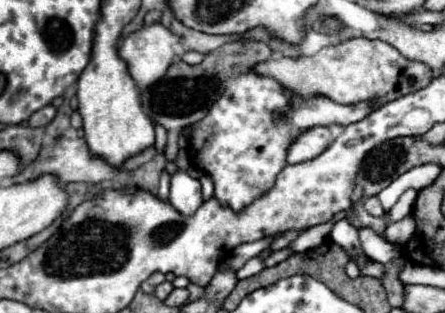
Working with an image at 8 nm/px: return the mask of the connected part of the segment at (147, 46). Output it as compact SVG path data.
M156 21L152 25L142 25L138 31L120 39L118 55L120 55L120 59L126 61L130 77L134 79L136 87L144 91L146 87L150 87L150 83L156 83L158 79L162 79L162 75L166 75L166 67L170 67L170 63L174 63L178 59L178 53L174 49L180 43L182 43L180 35L172 33L168 27L164 27L160 21Z

